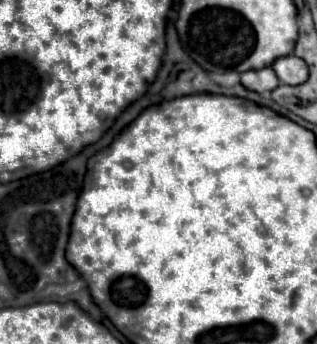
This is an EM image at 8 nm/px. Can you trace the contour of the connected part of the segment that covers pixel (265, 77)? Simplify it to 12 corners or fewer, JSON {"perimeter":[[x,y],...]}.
{"perimeter":[[272,68],[248,70],[240,82],[252,92],[270,92],[280,82]]}

